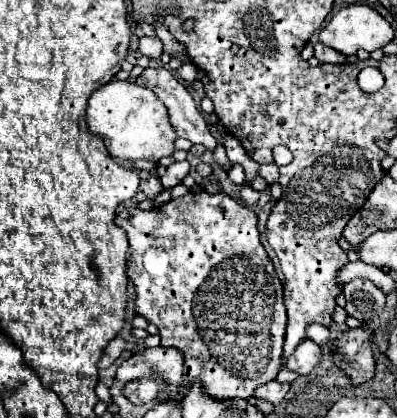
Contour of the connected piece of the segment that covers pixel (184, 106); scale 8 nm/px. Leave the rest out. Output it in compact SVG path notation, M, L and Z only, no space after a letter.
M149 67L137 77L139 85L145 85L161 97L169 109L171 125L177 129L177 135L189 139L191 143L201 143L209 151L215 151L217 139L209 133L209 125L201 111L195 107L187 87L175 79L175 75L165 67Z

